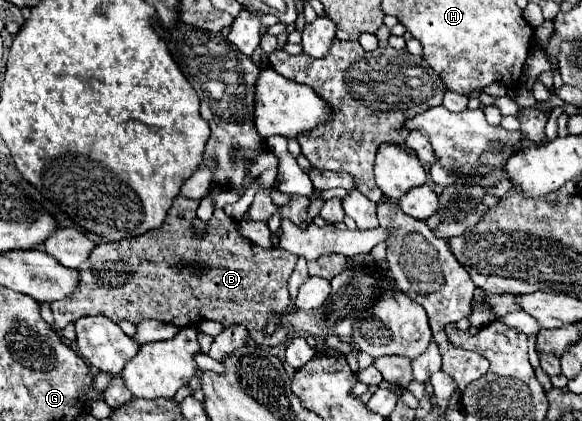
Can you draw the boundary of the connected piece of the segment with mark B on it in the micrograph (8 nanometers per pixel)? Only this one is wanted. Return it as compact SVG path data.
M179 195L159 229L147 231L139 237L97 245L95 251L91 251L87 263L77 269L79 287L75 287L75 291L67 299L51 303L55 325L63 329L67 323L73 323L87 315L105 315L113 319L113 323L131 321L133 325L141 323L143 319L157 319L179 327L197 325L199 321L211 319L219 321L223 327L229 327L231 323L245 325L257 345L281 345L287 339L289 331L279 327L273 335L265 335L265 323L271 313L283 315L287 311L287 305L291 301L287 281L291 277L291 271L295 269L297 257L279 249L261 249L239 233L239 223L227 217L223 209L215 209L207 233L203 237L197 237L191 229L197 207L199 201Z

